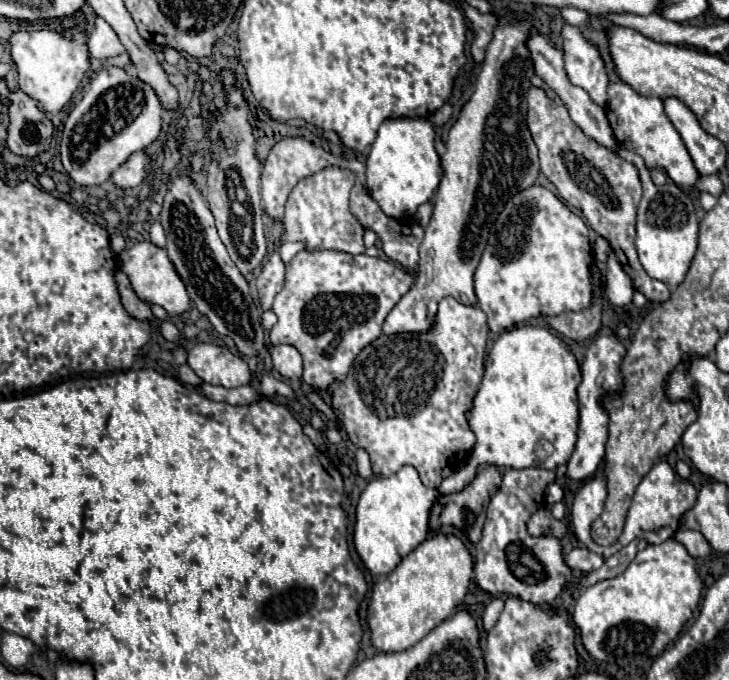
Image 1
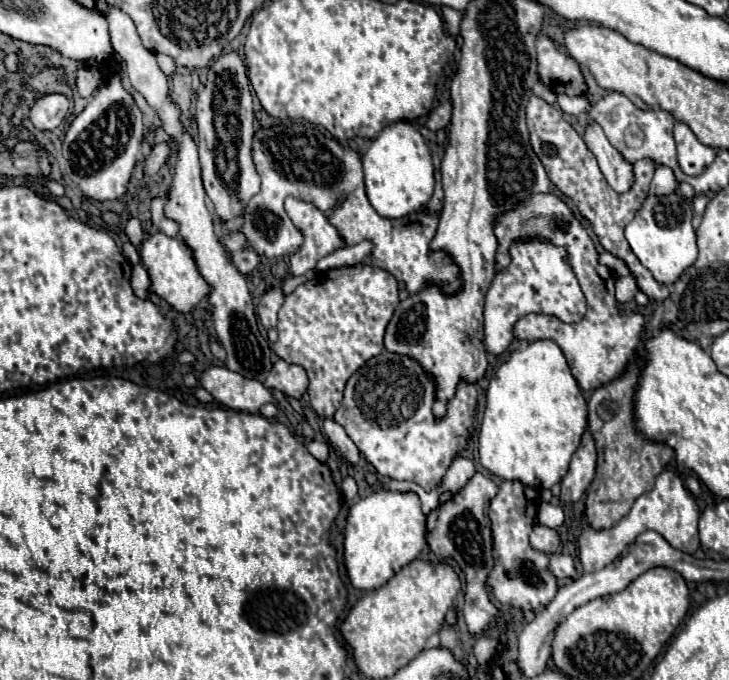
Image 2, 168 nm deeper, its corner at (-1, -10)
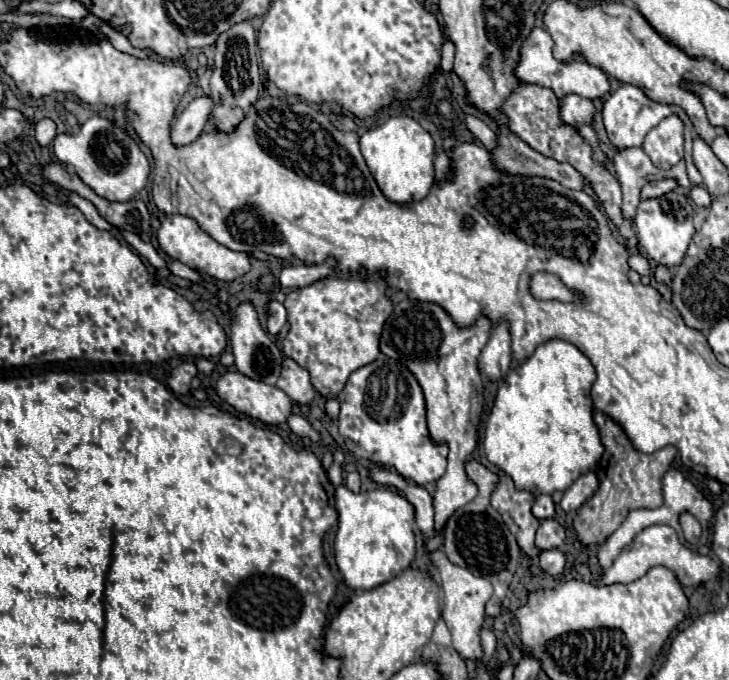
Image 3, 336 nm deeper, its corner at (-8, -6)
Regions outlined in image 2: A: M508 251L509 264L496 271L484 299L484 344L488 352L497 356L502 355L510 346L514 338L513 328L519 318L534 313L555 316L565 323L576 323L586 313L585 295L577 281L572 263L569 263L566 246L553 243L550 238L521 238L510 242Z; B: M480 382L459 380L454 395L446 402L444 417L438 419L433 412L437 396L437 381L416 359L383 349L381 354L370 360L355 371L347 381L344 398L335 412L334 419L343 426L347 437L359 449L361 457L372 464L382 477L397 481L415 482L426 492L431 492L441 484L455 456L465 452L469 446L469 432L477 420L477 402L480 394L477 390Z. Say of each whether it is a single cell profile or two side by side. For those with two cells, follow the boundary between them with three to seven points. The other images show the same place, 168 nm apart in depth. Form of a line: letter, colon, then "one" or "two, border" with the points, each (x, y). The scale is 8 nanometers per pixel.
A: one
B: one

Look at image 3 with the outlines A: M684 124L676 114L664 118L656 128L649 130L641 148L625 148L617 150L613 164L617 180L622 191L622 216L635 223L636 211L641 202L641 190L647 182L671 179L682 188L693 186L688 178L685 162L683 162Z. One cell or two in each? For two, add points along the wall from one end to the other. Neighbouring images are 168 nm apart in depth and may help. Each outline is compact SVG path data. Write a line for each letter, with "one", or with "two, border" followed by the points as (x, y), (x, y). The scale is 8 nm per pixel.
A: two, border (641, 147), (645, 154), (657, 166), (663, 169), (682, 159)

